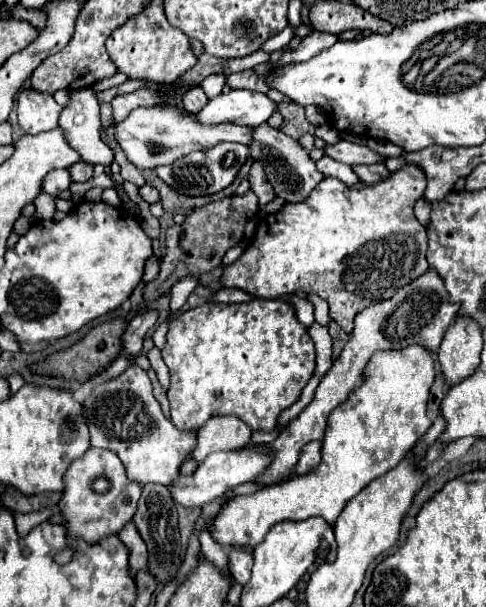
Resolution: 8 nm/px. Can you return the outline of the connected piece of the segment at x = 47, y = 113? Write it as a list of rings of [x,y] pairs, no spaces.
[[[24,89],[18,93],[18,125],[28,135],[38,135],[58,127],[62,107],[50,93],[38,93],[36,89]]]

